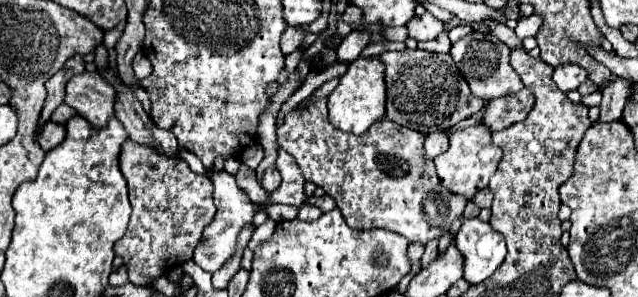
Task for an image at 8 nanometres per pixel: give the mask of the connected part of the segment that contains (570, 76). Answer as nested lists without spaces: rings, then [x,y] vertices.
[[[566,63],[566,65],[560,65],[560,67],[554,69],[554,83],[558,85],[558,89],[562,93],[570,93],[586,81],[586,75],[588,73],[580,65]]]

